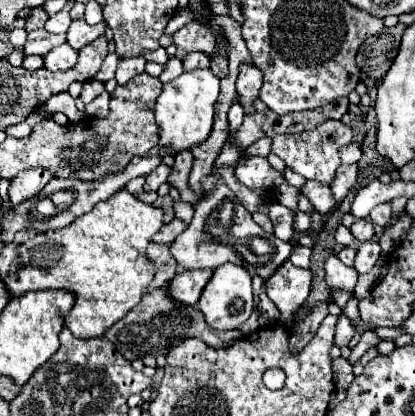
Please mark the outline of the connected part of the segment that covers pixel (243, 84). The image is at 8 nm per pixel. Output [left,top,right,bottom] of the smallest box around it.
[236,62,262,114]

